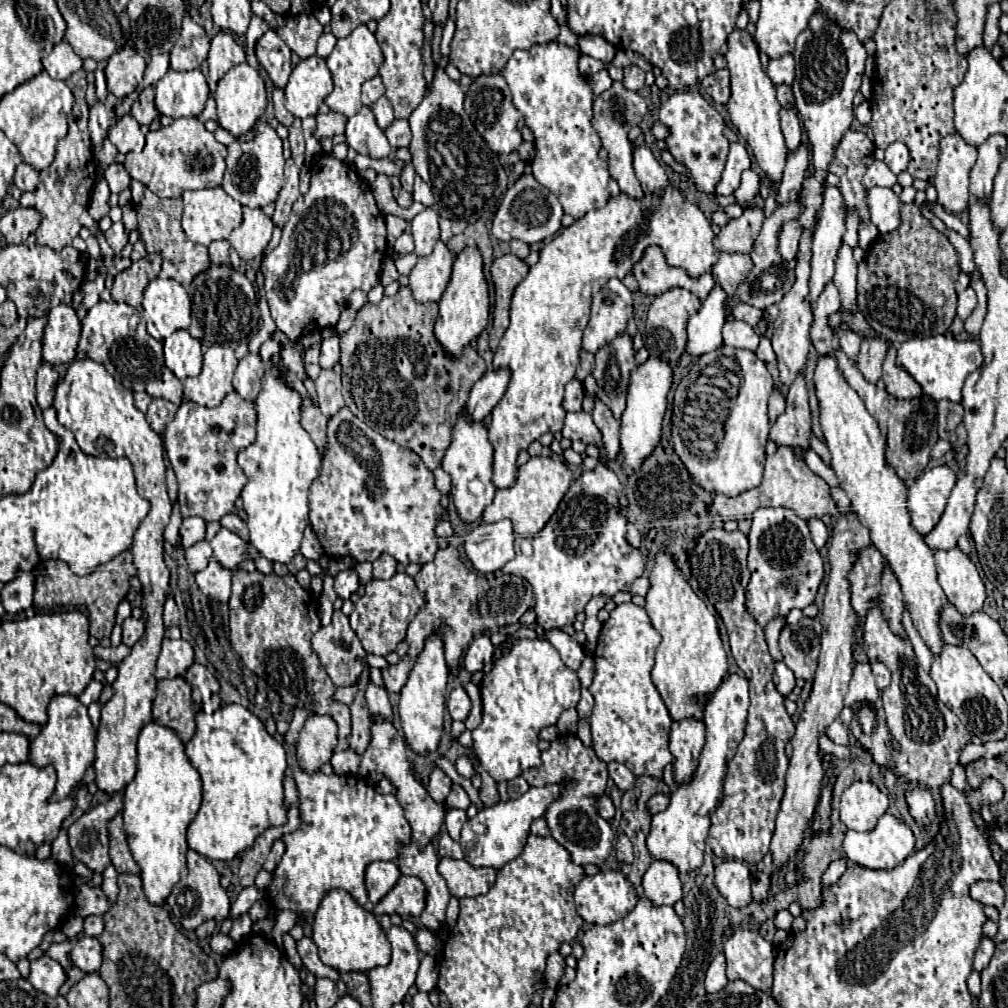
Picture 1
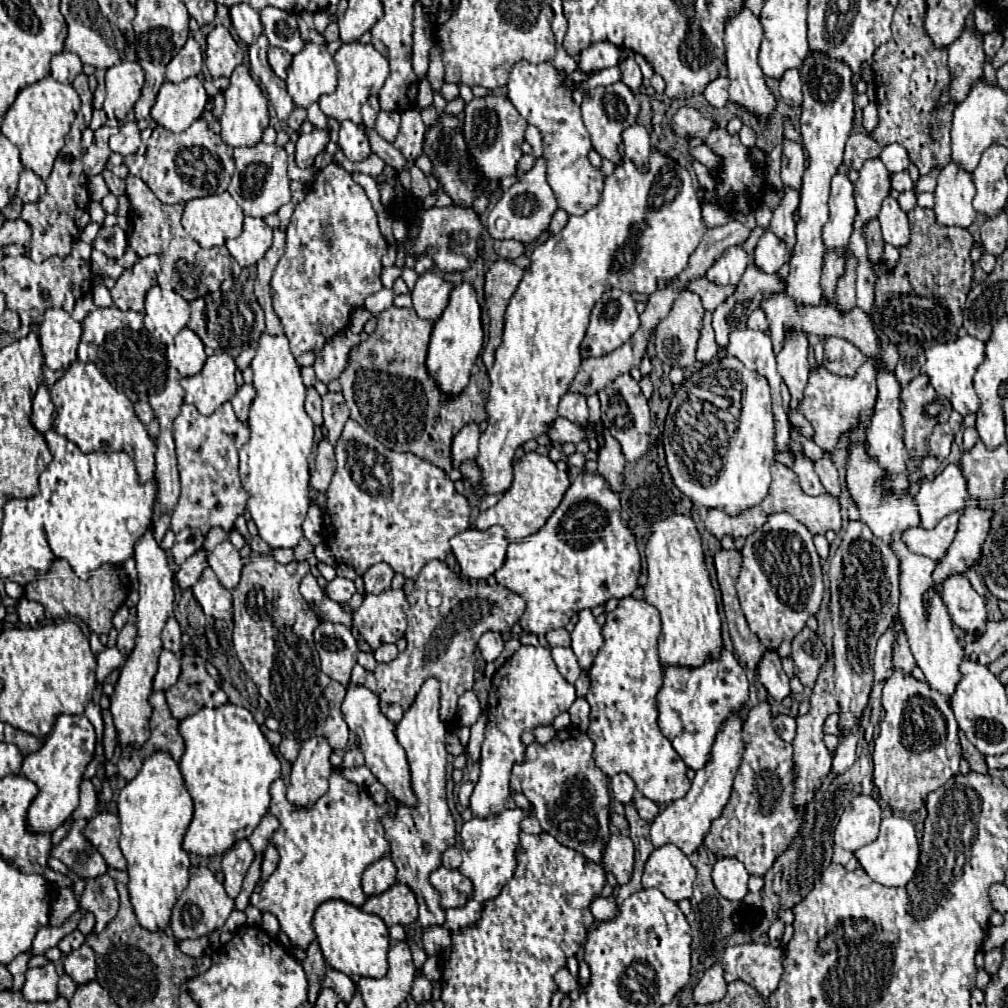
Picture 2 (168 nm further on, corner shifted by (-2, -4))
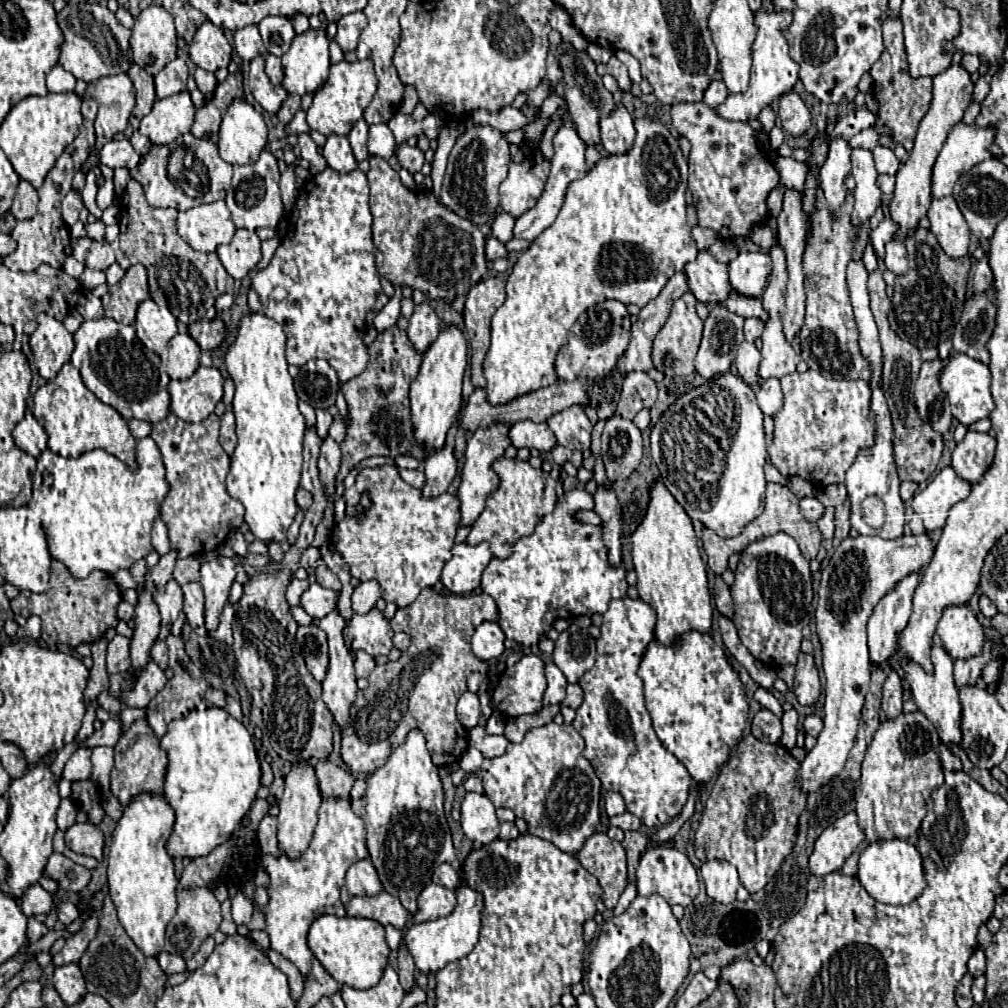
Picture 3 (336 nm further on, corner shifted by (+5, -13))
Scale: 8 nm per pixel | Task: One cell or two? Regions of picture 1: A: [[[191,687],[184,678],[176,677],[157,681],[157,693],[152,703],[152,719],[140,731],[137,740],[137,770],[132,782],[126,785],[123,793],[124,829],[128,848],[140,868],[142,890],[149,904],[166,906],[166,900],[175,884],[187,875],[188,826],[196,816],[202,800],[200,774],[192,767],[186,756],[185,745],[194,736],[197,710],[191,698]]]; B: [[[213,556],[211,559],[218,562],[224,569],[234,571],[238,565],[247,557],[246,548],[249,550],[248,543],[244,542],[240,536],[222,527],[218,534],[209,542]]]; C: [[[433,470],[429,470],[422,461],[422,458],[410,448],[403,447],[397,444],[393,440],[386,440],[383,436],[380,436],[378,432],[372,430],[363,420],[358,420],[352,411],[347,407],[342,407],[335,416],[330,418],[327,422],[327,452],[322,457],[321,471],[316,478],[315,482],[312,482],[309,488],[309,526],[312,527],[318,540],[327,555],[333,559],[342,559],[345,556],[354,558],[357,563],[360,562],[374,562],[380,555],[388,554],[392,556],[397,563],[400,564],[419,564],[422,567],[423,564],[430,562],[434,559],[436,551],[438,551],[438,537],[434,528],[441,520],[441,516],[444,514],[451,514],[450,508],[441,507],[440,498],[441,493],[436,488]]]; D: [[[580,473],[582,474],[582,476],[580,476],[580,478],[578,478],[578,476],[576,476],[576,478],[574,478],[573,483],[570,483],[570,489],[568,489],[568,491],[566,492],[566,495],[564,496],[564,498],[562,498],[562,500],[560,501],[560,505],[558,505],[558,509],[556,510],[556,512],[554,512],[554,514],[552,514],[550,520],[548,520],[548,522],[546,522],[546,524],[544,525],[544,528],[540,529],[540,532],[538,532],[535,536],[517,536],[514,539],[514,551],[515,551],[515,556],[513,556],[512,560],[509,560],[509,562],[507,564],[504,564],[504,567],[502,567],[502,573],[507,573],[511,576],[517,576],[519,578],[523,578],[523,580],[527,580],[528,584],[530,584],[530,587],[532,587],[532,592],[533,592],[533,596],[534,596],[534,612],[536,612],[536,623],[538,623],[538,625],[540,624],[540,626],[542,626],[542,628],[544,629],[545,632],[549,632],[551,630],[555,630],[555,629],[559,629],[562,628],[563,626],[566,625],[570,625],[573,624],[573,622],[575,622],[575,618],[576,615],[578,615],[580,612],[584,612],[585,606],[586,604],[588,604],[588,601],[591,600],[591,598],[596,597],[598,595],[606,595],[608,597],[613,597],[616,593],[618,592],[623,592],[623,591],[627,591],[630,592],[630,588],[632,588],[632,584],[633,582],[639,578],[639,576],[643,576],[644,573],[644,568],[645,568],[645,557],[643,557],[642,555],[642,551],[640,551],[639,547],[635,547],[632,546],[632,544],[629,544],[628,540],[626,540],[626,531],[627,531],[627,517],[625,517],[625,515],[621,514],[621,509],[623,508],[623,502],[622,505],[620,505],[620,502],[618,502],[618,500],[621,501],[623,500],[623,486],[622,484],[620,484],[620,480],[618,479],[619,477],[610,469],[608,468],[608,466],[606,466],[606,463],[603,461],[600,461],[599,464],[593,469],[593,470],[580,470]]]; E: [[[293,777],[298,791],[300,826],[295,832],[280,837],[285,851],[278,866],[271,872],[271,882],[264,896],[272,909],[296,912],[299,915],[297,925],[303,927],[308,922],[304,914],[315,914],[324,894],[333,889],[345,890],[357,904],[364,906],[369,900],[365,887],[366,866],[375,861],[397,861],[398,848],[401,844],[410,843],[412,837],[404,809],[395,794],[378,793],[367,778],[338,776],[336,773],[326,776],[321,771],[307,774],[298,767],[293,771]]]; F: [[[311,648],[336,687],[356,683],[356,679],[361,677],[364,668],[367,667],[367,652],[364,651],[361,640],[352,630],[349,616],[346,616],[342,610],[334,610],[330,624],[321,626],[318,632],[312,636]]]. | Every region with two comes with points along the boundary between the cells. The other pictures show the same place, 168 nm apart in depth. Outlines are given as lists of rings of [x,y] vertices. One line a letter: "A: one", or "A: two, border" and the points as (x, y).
A: two, border (153, 721), (168, 727), (185, 744)
B: one
C: one
D: one
E: one
F: one

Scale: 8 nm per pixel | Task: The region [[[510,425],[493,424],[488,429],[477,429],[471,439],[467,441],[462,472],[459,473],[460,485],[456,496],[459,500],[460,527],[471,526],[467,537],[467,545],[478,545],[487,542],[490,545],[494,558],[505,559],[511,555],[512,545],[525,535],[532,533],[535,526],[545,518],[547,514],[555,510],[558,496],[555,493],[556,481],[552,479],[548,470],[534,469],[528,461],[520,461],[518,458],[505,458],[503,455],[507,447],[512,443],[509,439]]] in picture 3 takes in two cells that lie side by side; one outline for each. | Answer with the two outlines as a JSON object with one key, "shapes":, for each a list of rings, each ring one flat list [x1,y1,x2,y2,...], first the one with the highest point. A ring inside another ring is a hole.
{"shapes":[[[493,424,488,429,477,429,473,433,471,439,467,441,465,449,464,462,462,472,459,473,460,485,457,488,456,496,459,500,460,527,473,525,475,520,481,515,487,497,499,487,499,477,495,471,491,469,491,464,495,459,503,456,507,447,512,443,509,439,510,425]],[[501,456,493,461,491,469,499,477,499,487,487,497,483,511,471,525,471,531,464,543,474,546,487,542,494,558,505,559,511,555,512,545,517,539,532,533,535,526,555,510,558,503,556,481,548,470,534,469,528,461,520,461,518,458,507,459]]]}

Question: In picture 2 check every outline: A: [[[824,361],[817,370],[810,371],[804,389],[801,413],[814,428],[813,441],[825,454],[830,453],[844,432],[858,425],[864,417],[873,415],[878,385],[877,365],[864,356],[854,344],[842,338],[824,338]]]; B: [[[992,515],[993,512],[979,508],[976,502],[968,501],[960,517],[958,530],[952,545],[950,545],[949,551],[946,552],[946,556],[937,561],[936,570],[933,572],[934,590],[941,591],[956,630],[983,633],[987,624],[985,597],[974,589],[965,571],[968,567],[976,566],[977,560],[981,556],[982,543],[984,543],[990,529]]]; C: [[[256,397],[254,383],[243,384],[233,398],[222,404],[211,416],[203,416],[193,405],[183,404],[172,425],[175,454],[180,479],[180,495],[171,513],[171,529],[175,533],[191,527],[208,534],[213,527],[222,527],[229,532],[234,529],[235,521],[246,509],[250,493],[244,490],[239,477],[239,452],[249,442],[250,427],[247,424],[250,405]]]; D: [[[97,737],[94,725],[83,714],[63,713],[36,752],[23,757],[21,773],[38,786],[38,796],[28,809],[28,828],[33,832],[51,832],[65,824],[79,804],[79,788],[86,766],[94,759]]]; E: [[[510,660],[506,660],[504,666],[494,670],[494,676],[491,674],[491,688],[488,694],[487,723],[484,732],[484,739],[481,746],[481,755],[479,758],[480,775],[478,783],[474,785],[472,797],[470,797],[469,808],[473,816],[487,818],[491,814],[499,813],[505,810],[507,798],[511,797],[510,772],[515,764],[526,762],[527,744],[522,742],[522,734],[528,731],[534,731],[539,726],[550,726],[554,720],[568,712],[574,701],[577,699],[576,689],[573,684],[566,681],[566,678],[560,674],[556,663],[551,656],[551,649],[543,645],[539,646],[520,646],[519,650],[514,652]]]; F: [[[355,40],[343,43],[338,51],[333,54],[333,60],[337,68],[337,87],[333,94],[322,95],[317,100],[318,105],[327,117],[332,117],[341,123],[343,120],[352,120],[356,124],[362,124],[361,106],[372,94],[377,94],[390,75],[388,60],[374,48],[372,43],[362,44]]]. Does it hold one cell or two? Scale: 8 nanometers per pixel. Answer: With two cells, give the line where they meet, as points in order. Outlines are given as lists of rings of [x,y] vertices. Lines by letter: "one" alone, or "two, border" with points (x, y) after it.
A: two, border (869, 359), (864, 361), (852, 376), (848, 377), (841, 377), (831, 373), (823, 365)
B: two, border (964, 573), (951, 573), (940, 584), (940, 589)
C: two, border (230, 401), (235, 415), (240, 420), (246, 422)
D: one
E: one
F: one

